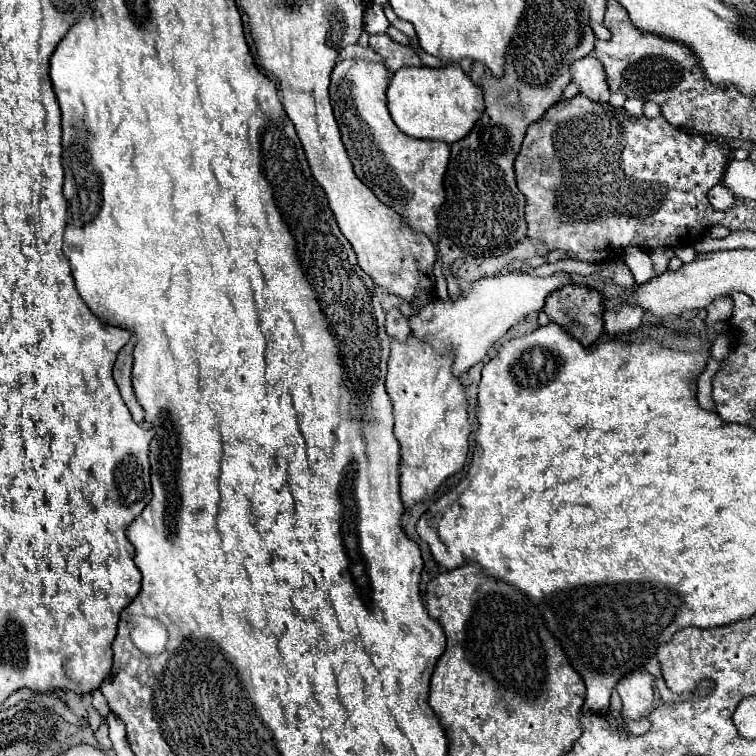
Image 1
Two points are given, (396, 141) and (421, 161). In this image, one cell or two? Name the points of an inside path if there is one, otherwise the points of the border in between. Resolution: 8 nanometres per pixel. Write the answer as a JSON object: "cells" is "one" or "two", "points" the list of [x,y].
{"cells":"one","points":[[408,151]]}

